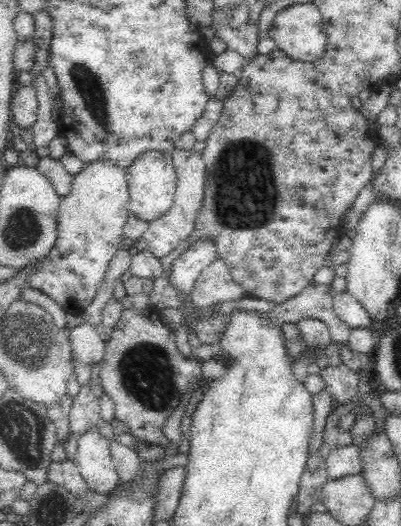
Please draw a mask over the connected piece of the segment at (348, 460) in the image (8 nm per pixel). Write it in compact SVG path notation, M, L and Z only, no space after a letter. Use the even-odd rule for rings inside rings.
M354 444L338 445L327 457L326 471L331 480L361 474L362 470L360 449Z

